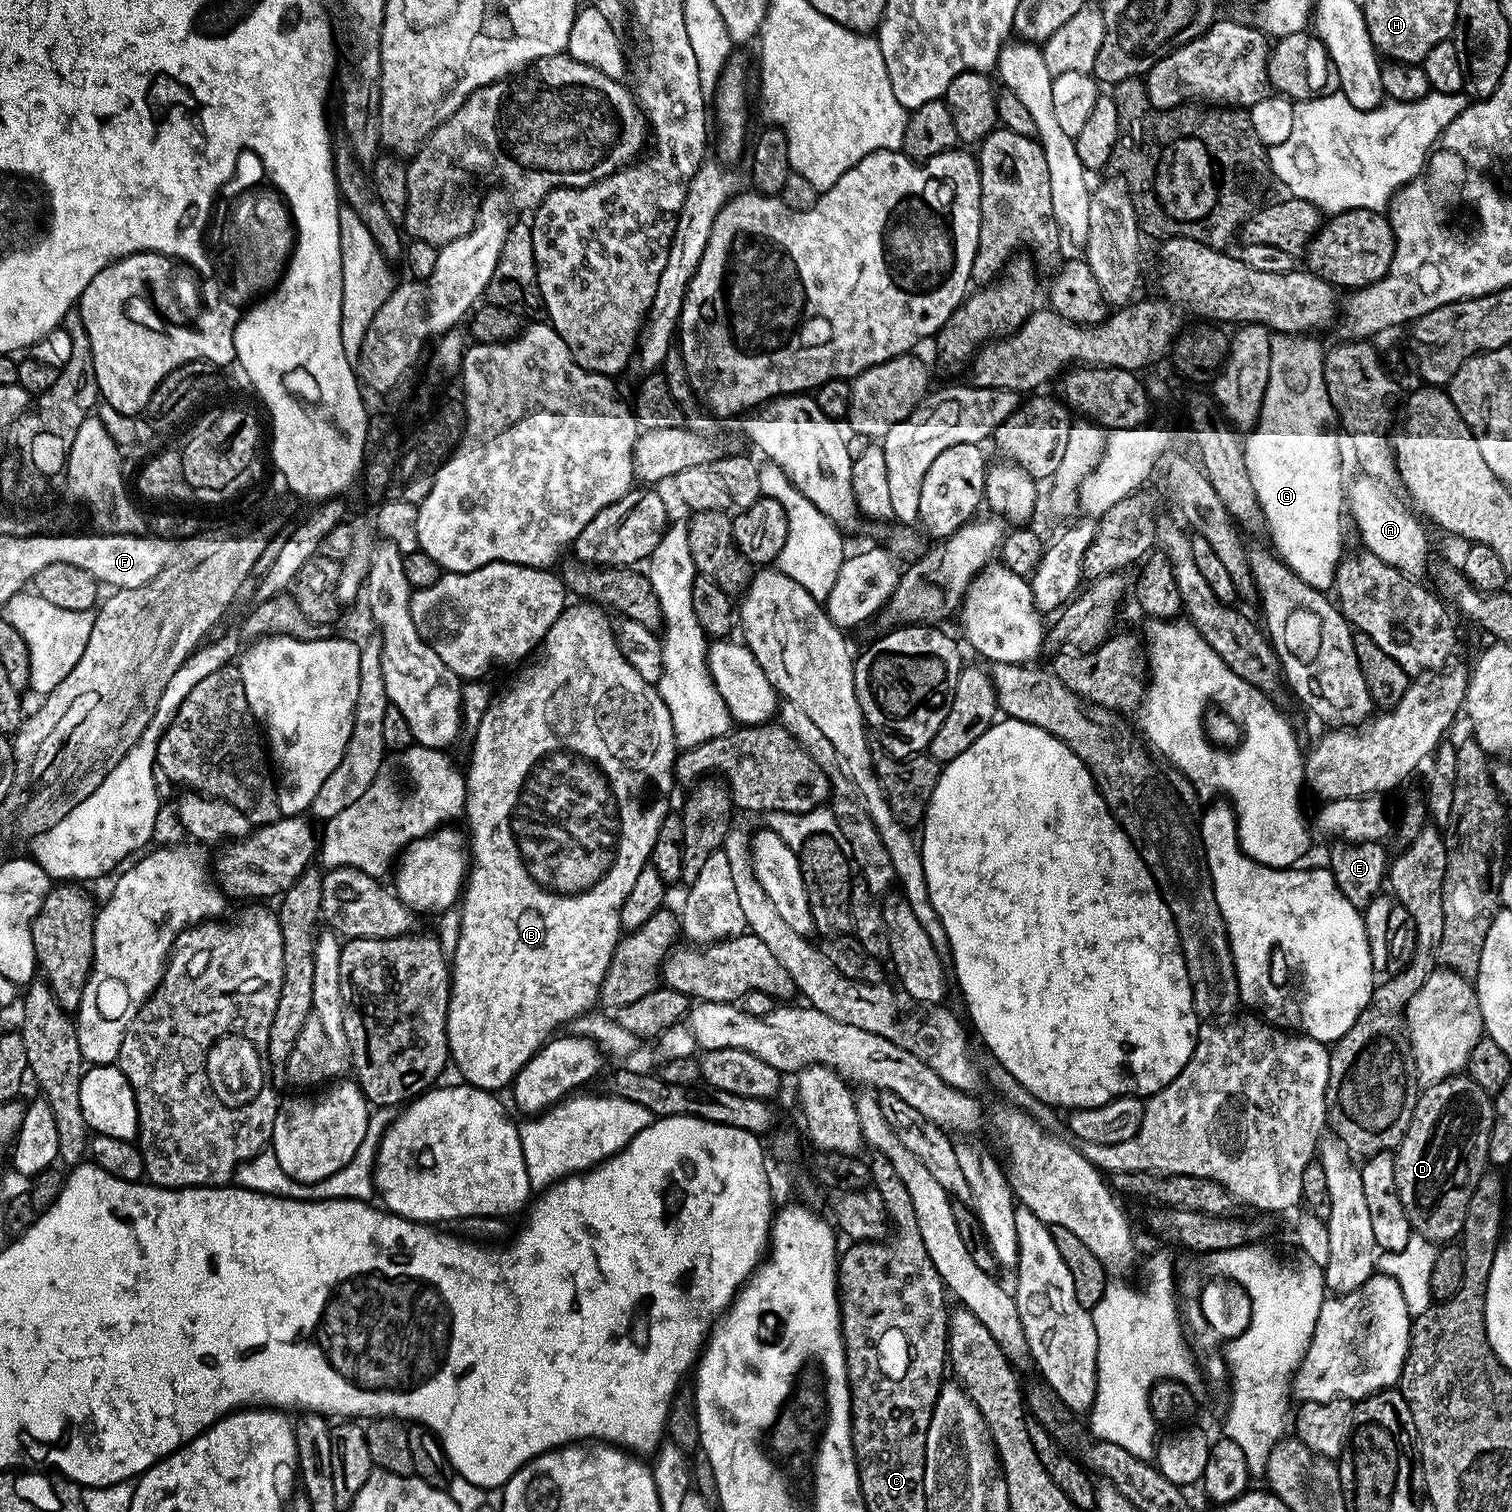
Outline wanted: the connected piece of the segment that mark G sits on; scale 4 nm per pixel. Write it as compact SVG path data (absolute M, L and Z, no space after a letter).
M1276 334L1272 338L1272 349L1270 350L1270 382L1266 382L1266 394L1262 398L1262 410L1256 419L1256 427L1247 433L1243 441L1244 457L1246 458L1246 470L1250 470L1250 482L1254 482L1254 490L1258 494L1258 502L1264 511L1267 531L1272 531L1272 540L1275 551L1281 557L1288 558L1291 552L1304 552L1300 560L1291 561L1290 567L1293 572L1298 573L1311 588L1328 590L1333 587L1333 580L1336 576L1336 568L1342 559L1340 551L1344 548L1344 536L1340 533L1340 515L1346 512L1346 484L1344 472L1340 469L1340 436L1336 433L1338 429L1338 417L1334 406L1330 402L1330 394L1326 390L1326 378L1324 377L1324 354L1325 349L1320 348L1316 340L1310 339L1307 335L1283 335Z

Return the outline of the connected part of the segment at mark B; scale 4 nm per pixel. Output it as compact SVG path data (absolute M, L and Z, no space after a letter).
M576 602L576 605L565 607L557 621L546 633L543 643L538 648L537 660L529 659L524 669L516 676L516 681L497 695L489 704L482 722L474 730L476 741L472 744L472 757L466 767L466 783L468 793L464 803L464 816L468 820L470 836L470 871L466 876L466 887L462 893L460 912L460 937L456 940L456 953L450 956L450 991L448 993L448 1054L451 1063L461 1072L463 1083L471 1084L473 1088L485 1090L507 1089L516 1076L530 1062L530 1058L541 1046L548 1043L561 1031L563 1026L571 1025L579 1016L591 1013L597 1007L600 998L600 983L606 978L607 968L611 964L611 956L615 946L622 937L619 912L626 900L630 889L638 876L612 876L602 874L602 870L592 870L592 876L528 876L530 860L522 848L520 836L512 832L512 824L516 820L532 822L542 828L542 834L530 834L536 840L548 840L552 846L566 848L582 848L584 852L602 852L610 866L604 872L612 872L612 868L646 868L649 867L654 838L658 838L658 826L662 826L665 816L669 815L668 795L674 785L674 769L678 749L674 738L674 722L670 722L670 710L666 710L666 702L662 702L659 687L647 684L626 662L620 652L617 633L614 624L608 621L609 613L601 605L591 602Z

